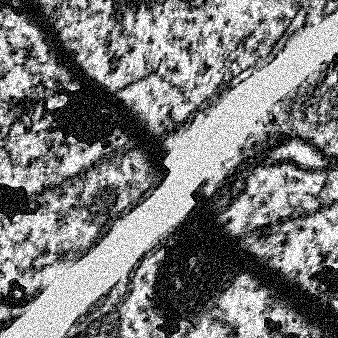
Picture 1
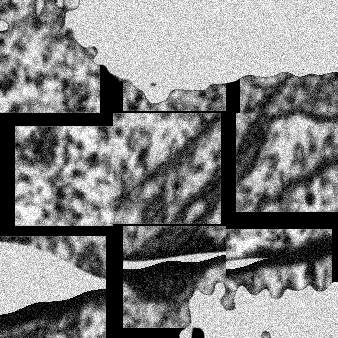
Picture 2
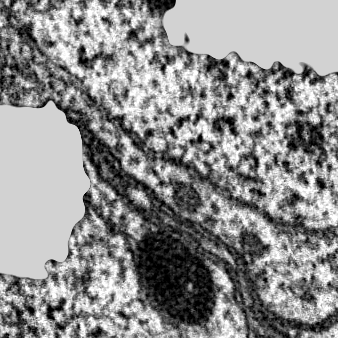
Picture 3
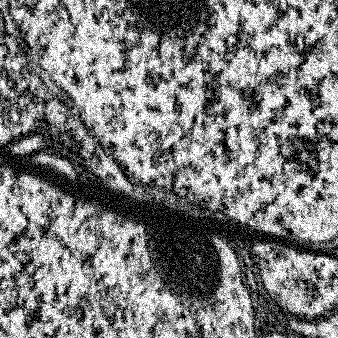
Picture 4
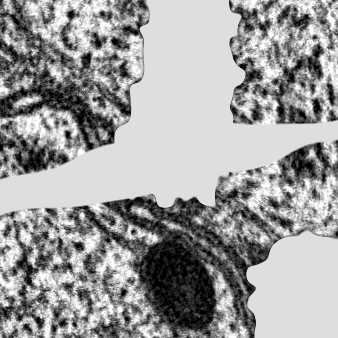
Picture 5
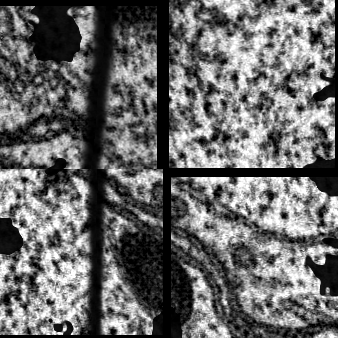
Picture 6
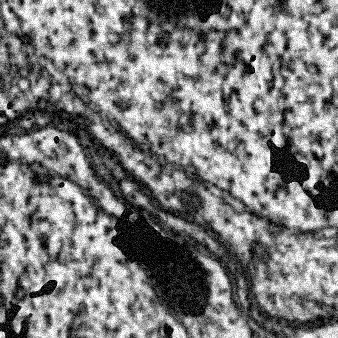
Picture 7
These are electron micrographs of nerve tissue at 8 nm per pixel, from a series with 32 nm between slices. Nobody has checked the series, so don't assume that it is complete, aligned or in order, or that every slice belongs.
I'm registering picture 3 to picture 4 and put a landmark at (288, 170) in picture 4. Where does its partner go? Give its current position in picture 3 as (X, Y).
(293, 154)

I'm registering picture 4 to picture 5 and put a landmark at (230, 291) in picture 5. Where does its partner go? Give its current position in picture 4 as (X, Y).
(235, 262)

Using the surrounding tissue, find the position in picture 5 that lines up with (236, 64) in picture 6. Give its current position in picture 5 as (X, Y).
(253, 53)

